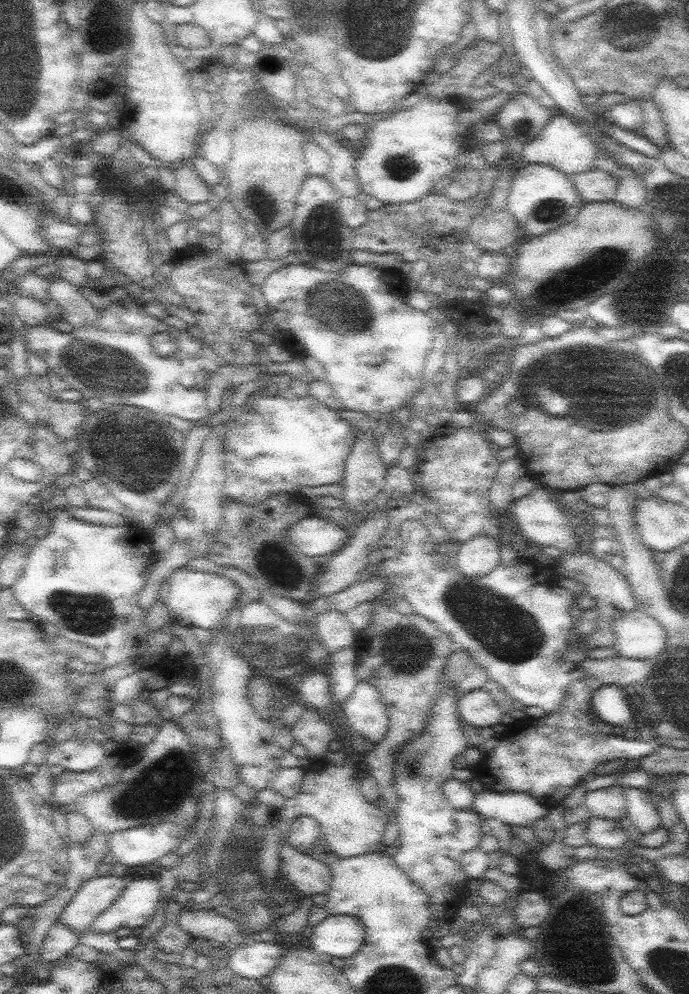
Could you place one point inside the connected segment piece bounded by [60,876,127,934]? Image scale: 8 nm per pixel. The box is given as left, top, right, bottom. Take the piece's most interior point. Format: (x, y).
(98, 894)

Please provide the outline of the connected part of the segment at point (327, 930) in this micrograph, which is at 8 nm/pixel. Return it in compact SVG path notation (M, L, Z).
M328 915L308 931L307 945L320 955L333 958L352 957L364 947L364 924L356 916Z

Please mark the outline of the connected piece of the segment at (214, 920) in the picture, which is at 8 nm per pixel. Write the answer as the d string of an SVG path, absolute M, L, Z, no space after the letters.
M191 902L183 905L184 910L178 917L178 926L186 930L191 938L215 940L232 948L242 945L246 933L240 931L238 922L218 914L213 909L193 906Z

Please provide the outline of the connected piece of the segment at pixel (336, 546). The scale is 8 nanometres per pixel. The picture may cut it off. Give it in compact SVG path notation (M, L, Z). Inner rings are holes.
M321 516L301 520L289 528L286 536L308 557L334 555L351 540L346 528L332 521L327 522Z

